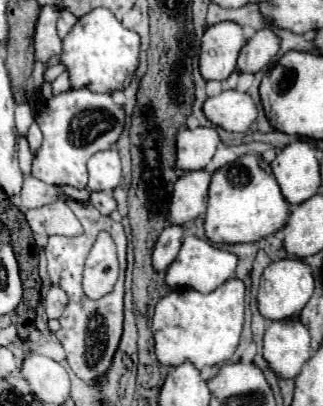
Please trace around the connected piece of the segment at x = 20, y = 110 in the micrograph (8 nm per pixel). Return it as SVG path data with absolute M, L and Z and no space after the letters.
M28 101L18 103L16 105L16 129L18 135L26 135L28 127L34 123L34 115L32 115L32 107L28 105Z

